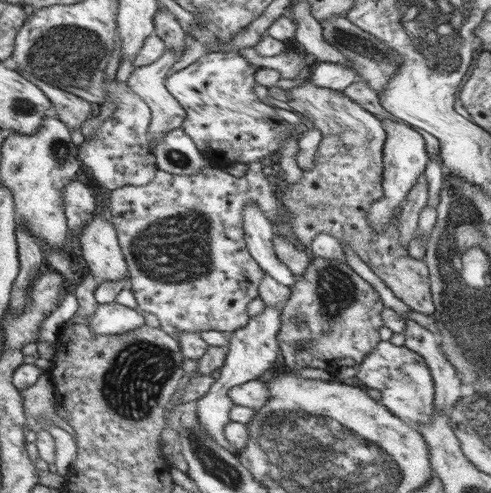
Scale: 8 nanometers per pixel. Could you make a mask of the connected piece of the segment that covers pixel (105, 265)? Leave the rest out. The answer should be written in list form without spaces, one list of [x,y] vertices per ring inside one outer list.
[[[96,214],[92,216],[79,239],[87,268],[97,279],[116,282],[128,278],[128,265],[116,230],[106,218]]]

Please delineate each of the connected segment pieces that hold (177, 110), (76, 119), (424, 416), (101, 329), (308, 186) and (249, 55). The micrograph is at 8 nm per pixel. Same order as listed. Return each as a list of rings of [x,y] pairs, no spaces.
[[[166,48],[166,52],[164,52],[164,54],[162,54],[162,56],[160,56],[160,58],[158,58],[158,60],[156,60],[156,62],[154,62],[154,64],[148,64],[148,66],[143,66],[143,67],[136,67],[136,69],[134,69],[134,71],[130,74],[130,76],[129,76],[130,78],[128,78],[127,86],[129,87],[129,90],[131,92],[134,92],[142,101],[144,101],[149,106],[149,109],[151,110],[151,121],[150,121],[150,126],[148,129],[148,137],[149,137],[150,143],[152,144],[152,150],[153,150],[153,144],[158,142],[158,140],[162,140],[162,138],[164,138],[164,134],[166,134],[166,132],[170,132],[170,130],[176,130],[176,128],[181,128],[182,122],[184,122],[184,118],[186,118],[186,111],[184,110],[184,107],[182,107],[180,102],[178,102],[178,100],[176,100],[176,98],[174,98],[174,96],[170,95],[170,92],[168,92],[168,90],[166,89],[166,86],[165,86],[166,80],[168,78],[167,76],[170,75],[169,71],[172,68],[172,66],[174,66],[174,64],[176,64],[177,60],[179,60],[178,54],[176,54],[176,52],[174,52],[173,49]]]
[[[16,66],[15,70],[22,74],[23,78],[38,86],[48,96],[48,99],[52,101],[53,114],[62,120],[71,131],[80,130],[82,122],[88,120],[88,118],[92,118],[92,104],[88,101],[53,85],[48,85],[41,79],[32,76],[32,74],[22,72],[18,66]]]
[[[380,341],[360,363],[357,377],[369,388],[376,388],[381,392],[380,402],[394,415],[420,425],[431,422],[435,410],[434,379],[424,357],[406,345],[396,346],[390,341]]]
[[[117,301],[98,304],[94,316],[88,320],[88,327],[98,334],[124,334],[146,325],[142,311],[126,307]]]
[[[311,82],[288,92],[294,100],[288,101],[284,106],[306,116],[322,133],[318,160],[314,160],[314,166],[311,170],[304,170],[302,180],[296,184],[288,184],[286,190],[281,190],[278,196],[278,203],[282,206],[286,223],[291,226],[291,232],[308,251],[312,239],[318,234],[336,237],[340,244],[351,246],[384,284],[409,306],[410,311],[434,315],[436,305],[431,294],[429,268],[425,259],[411,257],[400,243],[398,220],[401,208],[396,208],[394,218],[380,235],[375,234],[366,218],[372,203],[384,197],[384,125],[380,123],[378,116],[347,98],[342,91],[318,88]]]
[[[249,46],[238,50],[244,58],[257,68],[277,69],[283,79],[295,79],[307,72],[305,62],[306,51],[304,53],[291,49],[288,52],[282,52],[278,56],[261,56],[254,47]]]

